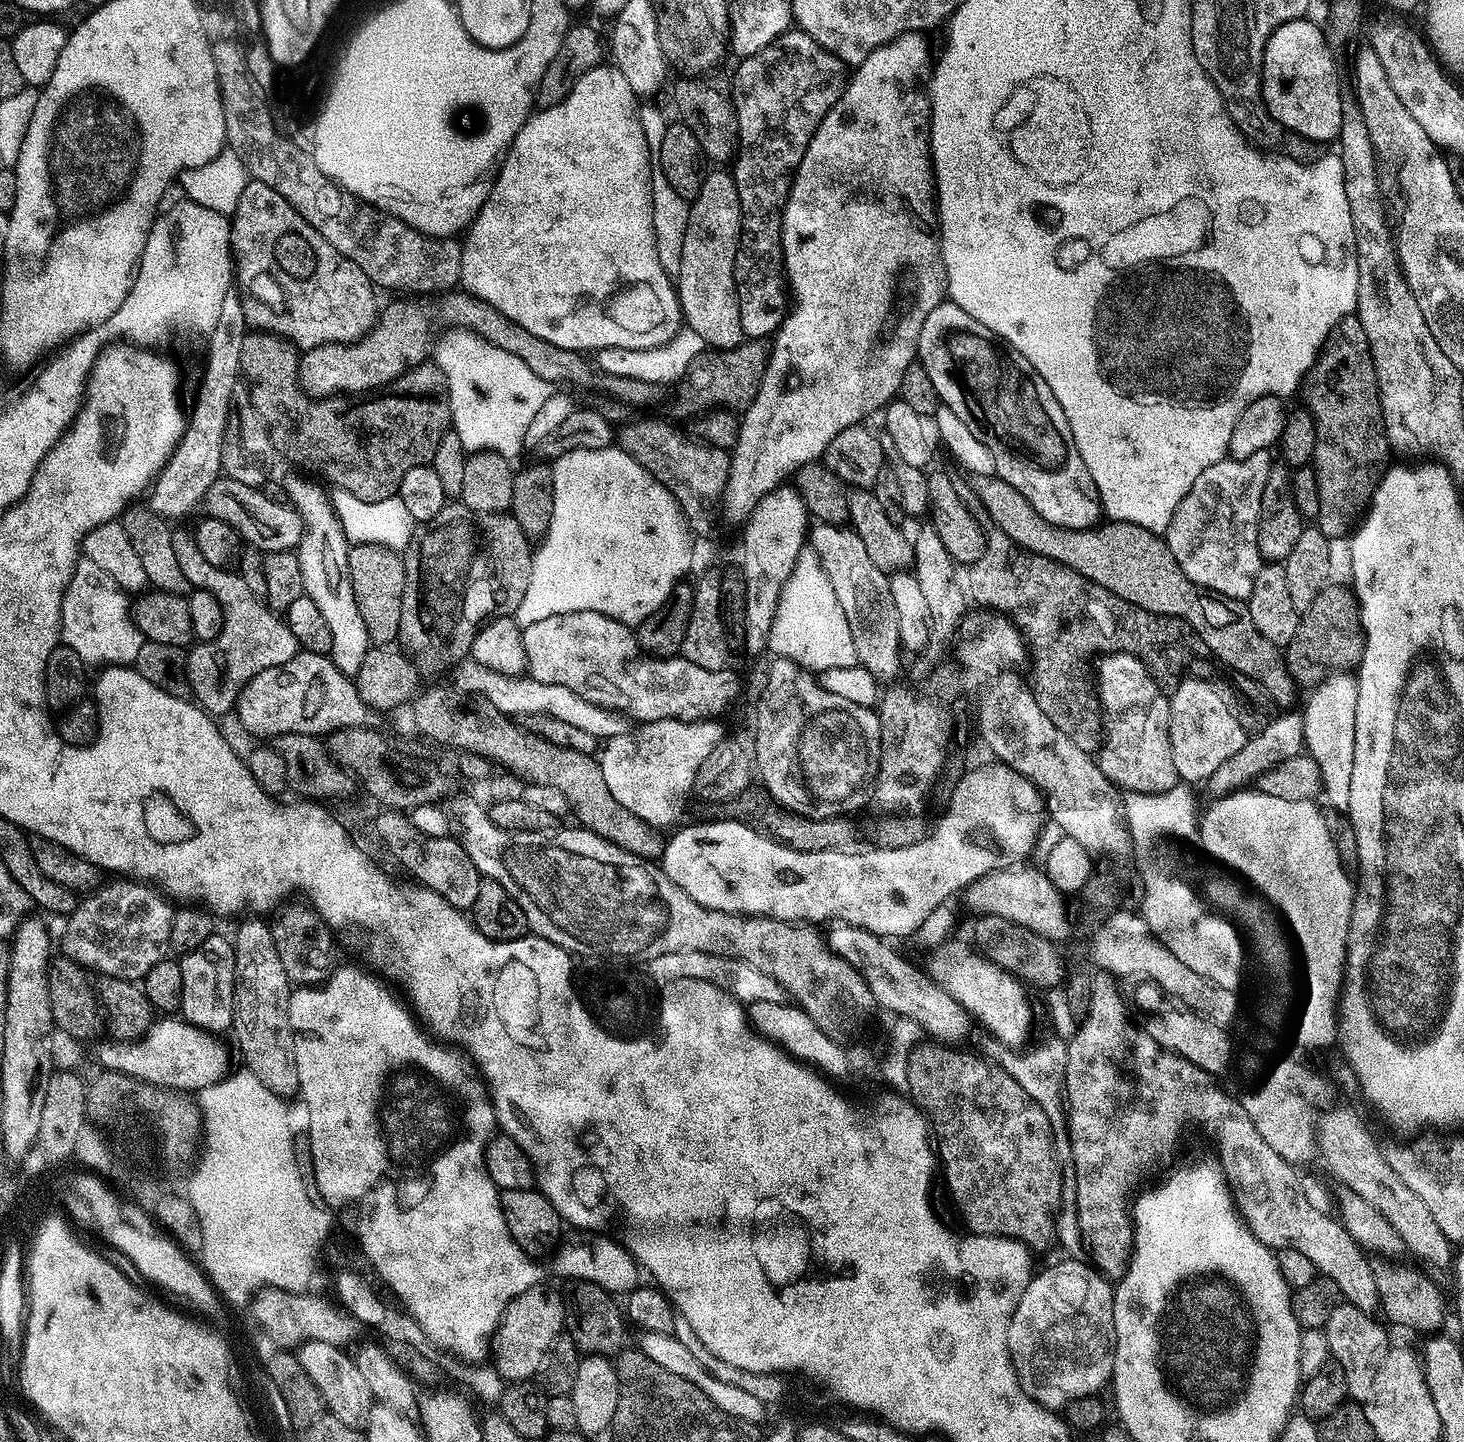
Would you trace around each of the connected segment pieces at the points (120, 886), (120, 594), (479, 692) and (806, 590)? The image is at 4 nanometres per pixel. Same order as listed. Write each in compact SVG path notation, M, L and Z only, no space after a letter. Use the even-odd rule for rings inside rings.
M112 878L101 883L95 892L85 895L76 909L63 921L64 937L59 937L58 948L75 964L102 976L113 976L133 982L143 981L144 976L169 955L173 905L167 895L161 894L153 885L131 878Z
M83 558L76 561L73 577L61 599L60 634L66 647L74 650L88 666L135 665L138 650L142 650L145 642L144 635L132 621L129 593L120 588L110 574Z
M465 658L455 665L457 692L466 692L469 696L478 696L488 700L505 716L523 718L534 714L550 714L550 718L559 718L575 728L587 730L594 734L597 741L603 742L618 734L626 734L630 730L630 720L623 712L613 708L603 708L594 702L586 702L582 694L574 694L570 686L558 686L554 682L538 682L533 676L521 674L511 676L500 674L498 670L490 670L490 666L482 666L482 662Z
M815 554L801 555L789 580L785 582L774 616L768 647L773 657L794 660L809 672L817 674L826 670L857 667L858 650L854 646L854 634L850 634L850 622L846 622L846 614L842 614L842 606L838 598L834 598L834 586L830 586L830 578L826 578L826 570L822 570L820 560Z

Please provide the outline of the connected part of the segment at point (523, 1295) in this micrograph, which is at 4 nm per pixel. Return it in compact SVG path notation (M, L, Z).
M537 1282L520 1292L518 1298L506 1306L490 1341L490 1360L497 1374L505 1382L528 1382L541 1371L554 1338L565 1327L564 1306L566 1300L543 1282Z

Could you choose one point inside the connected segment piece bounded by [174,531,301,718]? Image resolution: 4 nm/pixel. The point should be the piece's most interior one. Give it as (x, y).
(254, 638)

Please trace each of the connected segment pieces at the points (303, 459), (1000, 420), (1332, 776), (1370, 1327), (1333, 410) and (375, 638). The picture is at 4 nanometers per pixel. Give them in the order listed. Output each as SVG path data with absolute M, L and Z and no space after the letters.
M250 330L242 338L240 370L252 396L254 410L258 410L268 428L277 457L284 459L285 456L290 463L305 468L300 470L315 474L325 485L346 490L354 494L354 498L362 498L366 502L382 502L382 498L397 495L407 472L414 470L414 466L432 463L434 450L438 450L442 434L449 431L452 423L446 374L435 362L407 368L397 380L387 381L383 388L371 394L317 398L308 395L298 383L298 368L294 363L297 352L296 345L274 332Z
M942 302L934 306L926 322L922 322L916 350L918 363L934 382L941 405L954 410L954 414L966 422L974 438L994 454L996 475L1010 482L1010 486L1014 486L1014 490L1018 490L1018 494L1022 494L1046 522L1063 528L1090 528L1101 523L1100 495L1094 486L1094 478L1090 478L1090 470L1086 470L1086 462L1082 462L1082 454L1078 454L1078 446L1074 446L1070 422L1066 422L1066 414L1062 414L1054 390L1042 382L1042 374L1038 374L1014 346L994 334L994 330L986 330L978 318L970 318L962 306Z
M1352 674L1328 676L1314 690L1307 693L1308 705L1302 708L1304 718L1304 747L1307 755L1318 764L1322 778L1322 796L1328 799L1329 809L1347 813L1350 806L1350 778L1354 775L1354 718L1358 710L1357 677Z
M1343 1303L1330 1314L1330 1322L1326 1322L1324 1333L1330 1342L1332 1360L1346 1373L1346 1386L1349 1397L1353 1401L1363 1402L1370 1398L1370 1389L1374 1386L1374 1378L1378 1368L1386 1362L1386 1354L1390 1347L1387 1332L1374 1320L1373 1315L1355 1308L1353 1304Z
M1357 315L1342 318L1330 330L1320 355L1302 381L1303 392L1303 403L1316 423L1316 441L1311 462L1318 478L1318 514L1315 523L1329 541L1336 542L1339 536L1347 537L1363 521L1372 503L1372 495L1390 467L1390 435L1384 425L1382 403L1379 401L1378 374L1371 356L1370 342L1367 341L1367 334Z
M353 544L348 550L348 569L354 602L358 602L362 622L366 622L369 641L376 646L391 645L400 635L402 622L402 594L406 586L403 555L381 544Z

